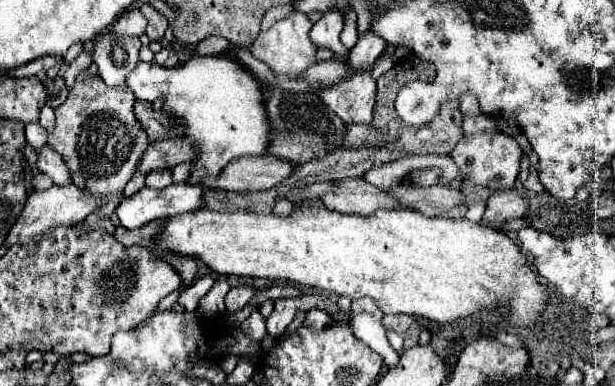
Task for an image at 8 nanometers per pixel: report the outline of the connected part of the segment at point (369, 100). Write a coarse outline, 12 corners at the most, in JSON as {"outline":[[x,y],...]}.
{"outline":[[352,72],[318,96],[346,124],[370,124],[376,80]]}

